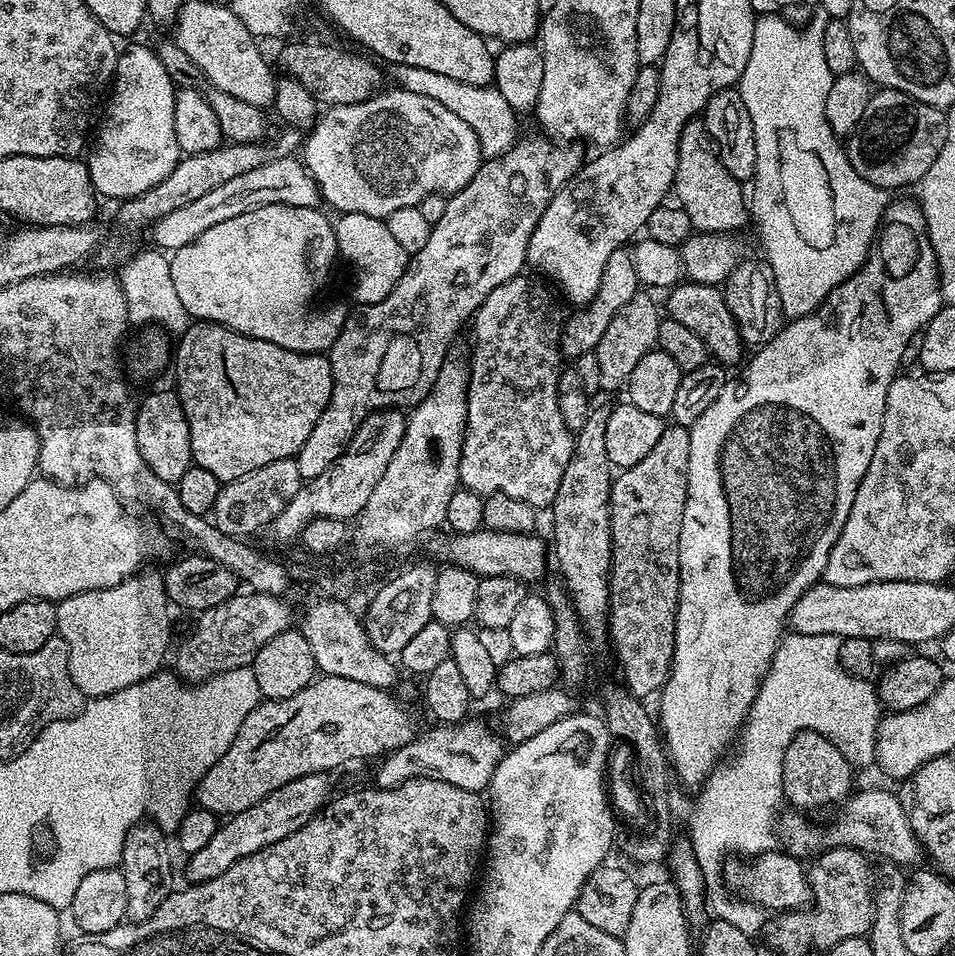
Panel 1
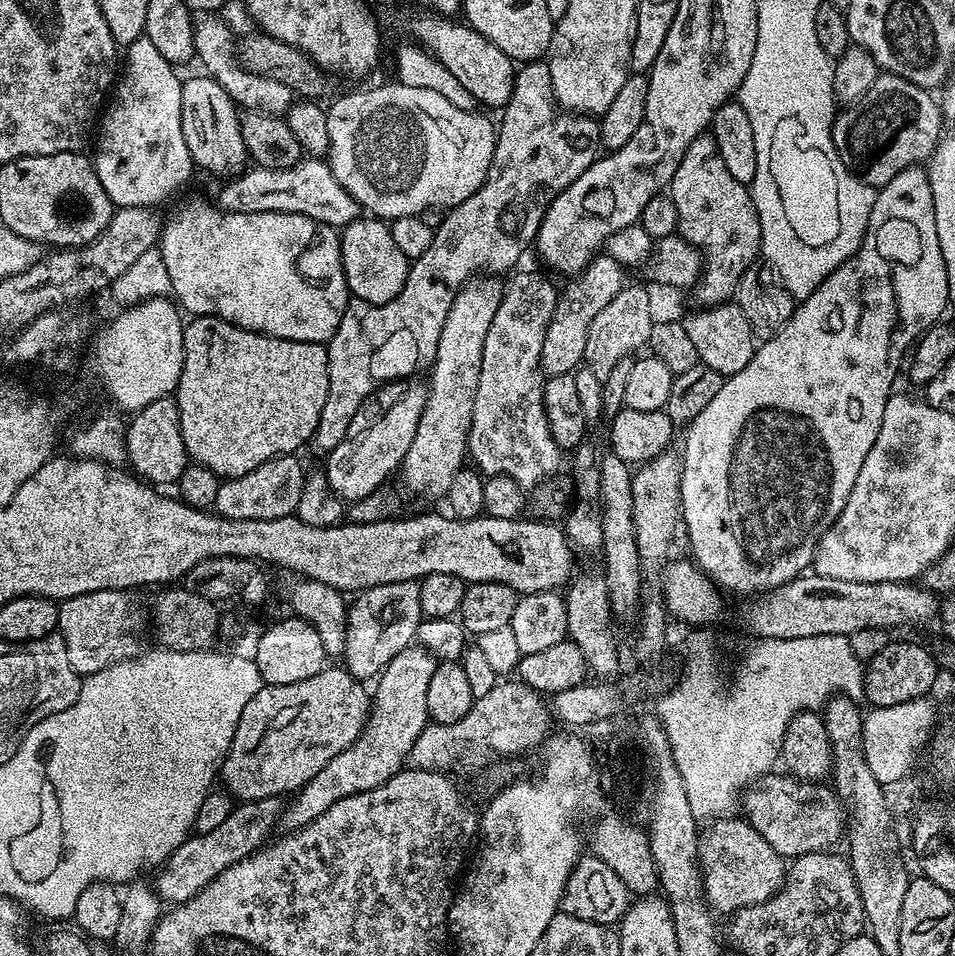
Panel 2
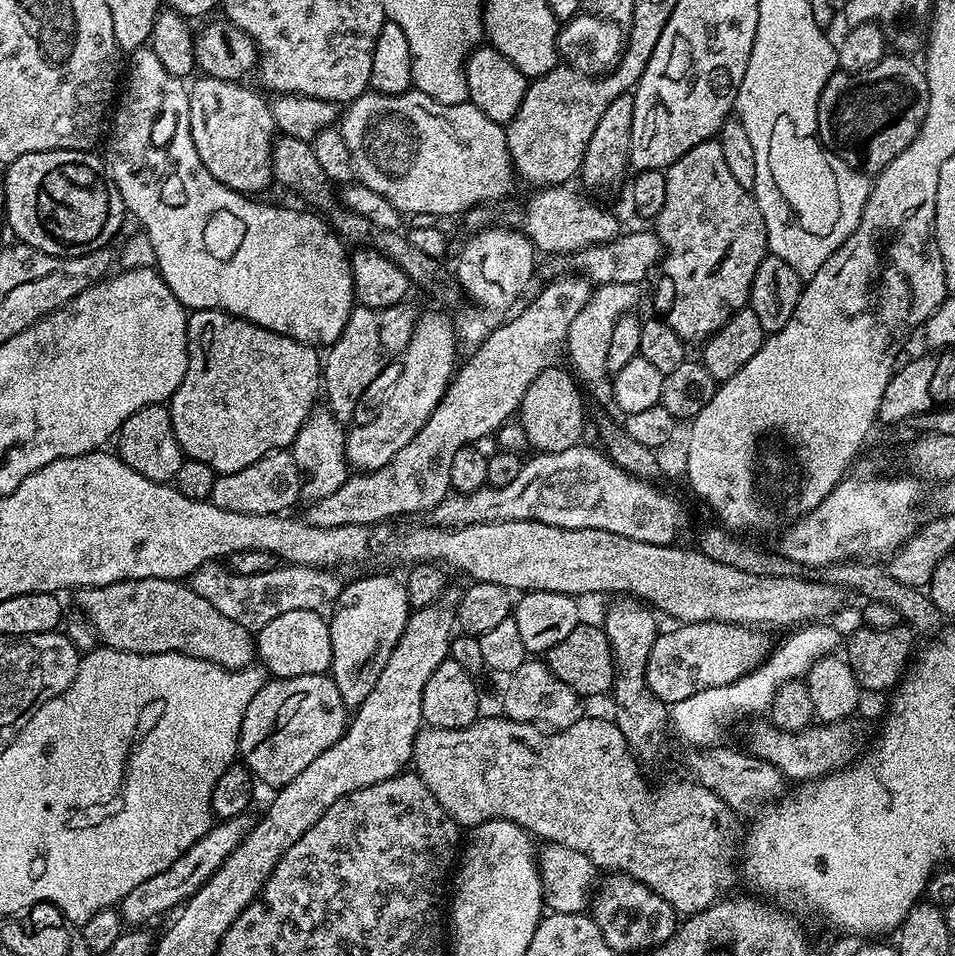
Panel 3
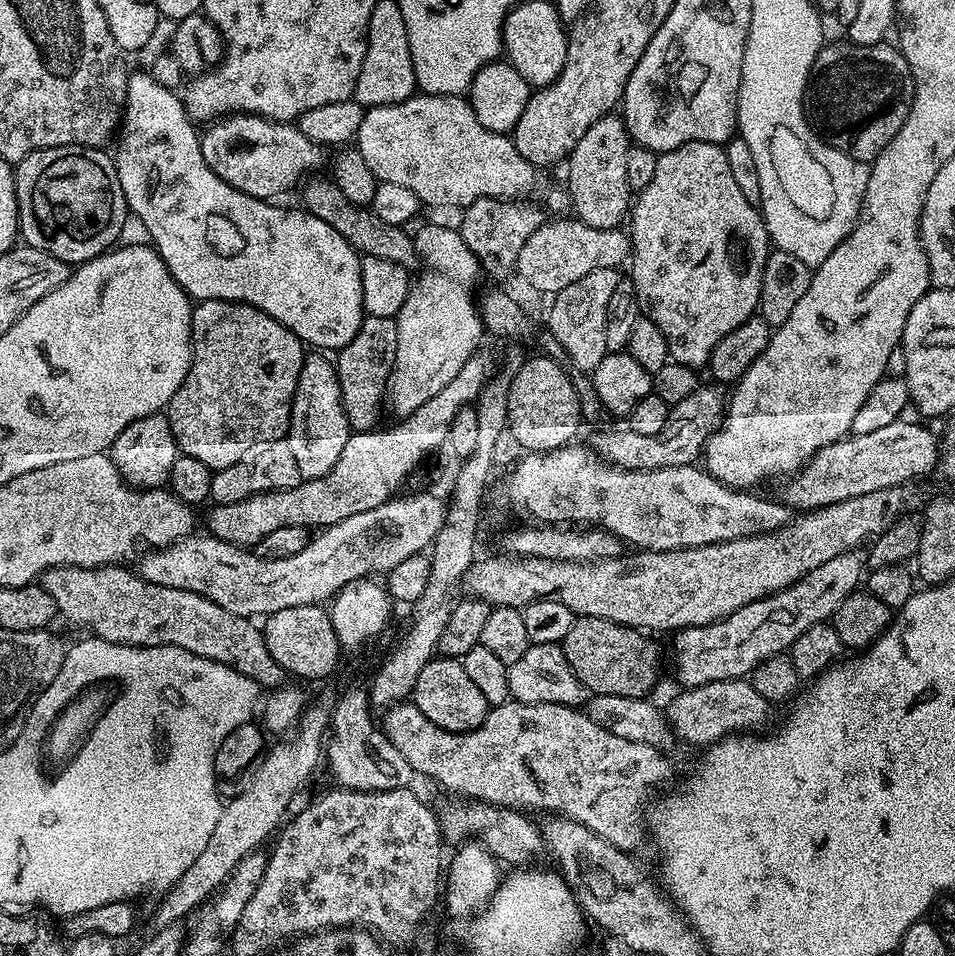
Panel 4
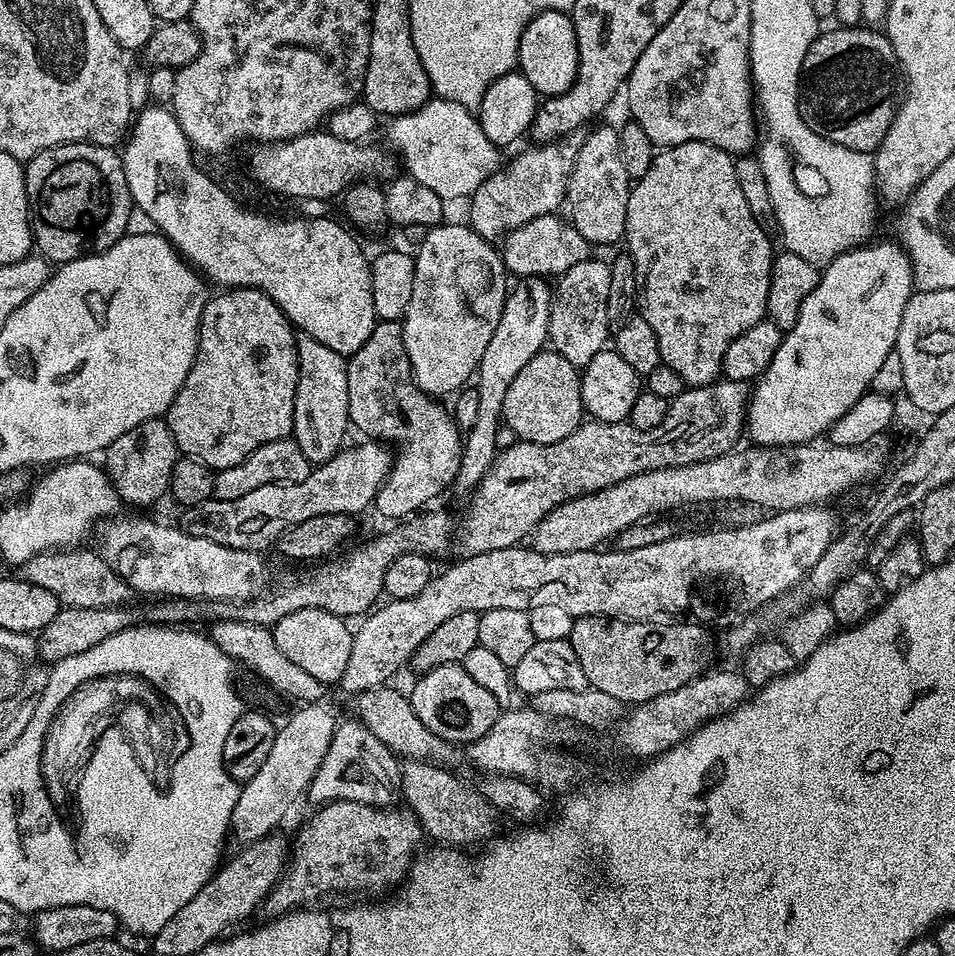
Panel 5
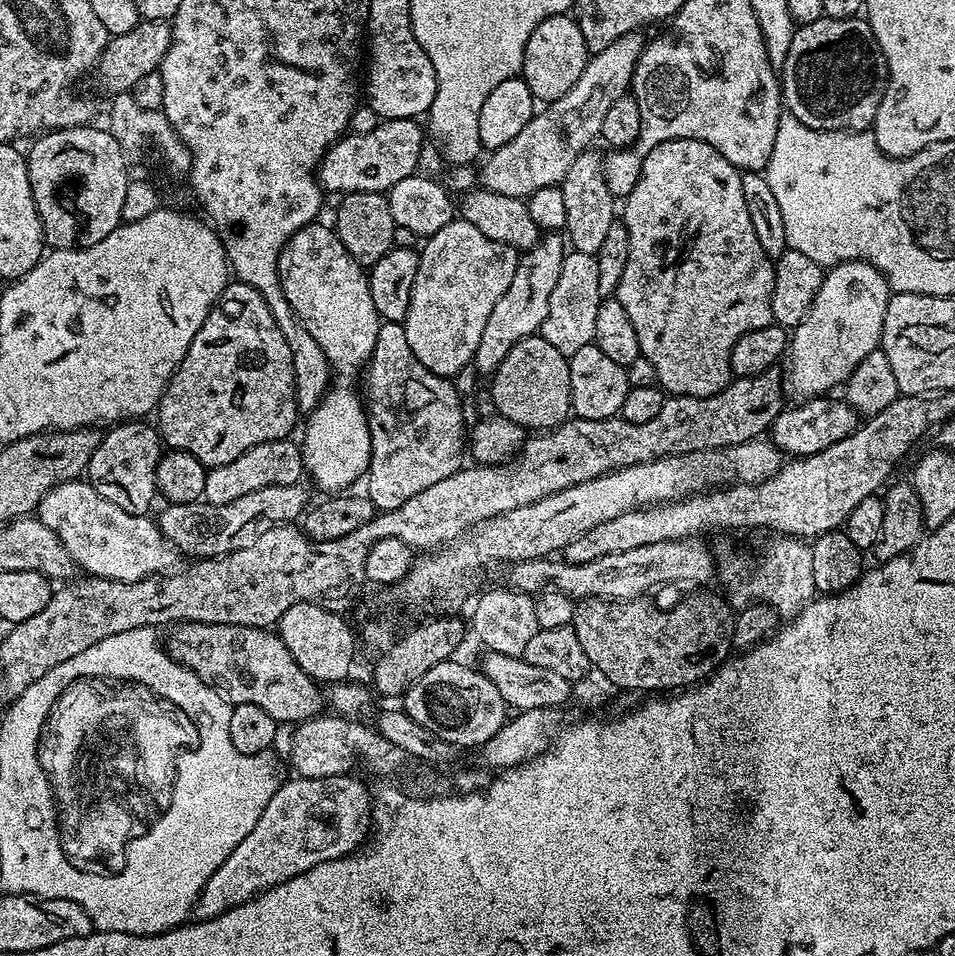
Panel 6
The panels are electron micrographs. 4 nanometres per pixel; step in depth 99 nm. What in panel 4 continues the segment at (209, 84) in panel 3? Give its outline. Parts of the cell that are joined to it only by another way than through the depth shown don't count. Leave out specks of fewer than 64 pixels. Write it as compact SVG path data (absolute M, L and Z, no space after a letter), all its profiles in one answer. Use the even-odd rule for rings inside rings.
M233 114L205 128L208 129L205 132L203 129L200 136L200 149L210 170L239 192L259 200L271 201L279 192L290 191L296 183L299 185L305 178L319 173L316 171L324 164L325 149L310 142L310 138L306 138L306 134L302 134L292 122L267 120L265 116Z

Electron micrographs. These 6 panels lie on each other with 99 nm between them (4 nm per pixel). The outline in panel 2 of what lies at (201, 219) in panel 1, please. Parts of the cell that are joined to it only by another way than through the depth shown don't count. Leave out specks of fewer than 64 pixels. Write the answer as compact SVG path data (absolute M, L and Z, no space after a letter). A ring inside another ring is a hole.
M304 158L299 164L289 168L261 168L249 167L239 176L231 177L228 184L220 192L219 207L225 212L245 212L246 214L258 214L259 212L289 212L290 214L302 214L314 218L330 227L343 230L350 222L359 220L362 215L360 203L336 181L330 166L320 158Z

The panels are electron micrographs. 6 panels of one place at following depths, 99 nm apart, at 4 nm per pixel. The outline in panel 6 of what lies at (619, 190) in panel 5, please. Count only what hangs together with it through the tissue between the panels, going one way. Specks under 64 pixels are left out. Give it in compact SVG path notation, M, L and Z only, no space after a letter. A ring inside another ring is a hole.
M588 150L581 152L577 160L570 166L570 170L566 170L566 178L558 186L558 200L562 205L564 228L566 229L566 236L570 241L571 247L578 252L591 252L594 254L602 246L602 241L606 238L606 233L609 232L610 226L617 219L618 208L617 205L616 208L612 205L614 203L614 197L608 188L608 183L604 177L601 165L598 163L598 160L596 164L595 158L590 153L591 151Z

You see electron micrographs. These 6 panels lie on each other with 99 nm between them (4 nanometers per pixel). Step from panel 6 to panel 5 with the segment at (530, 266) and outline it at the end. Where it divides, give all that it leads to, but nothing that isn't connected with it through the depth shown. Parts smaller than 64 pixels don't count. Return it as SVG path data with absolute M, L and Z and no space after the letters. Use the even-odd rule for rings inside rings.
M529 276L519 281L520 285L509 291L504 309L500 315L498 326L490 338L490 346L486 346L486 354L482 354L480 367L476 369L474 387L478 392L479 409L471 417L472 429L463 437L460 465L454 483L454 491L467 497L475 492L482 478L488 472L493 460L498 455L494 434L502 425L506 390L510 390L510 382L514 382L514 374L530 362L549 343L548 323L552 313L553 289L547 279Z

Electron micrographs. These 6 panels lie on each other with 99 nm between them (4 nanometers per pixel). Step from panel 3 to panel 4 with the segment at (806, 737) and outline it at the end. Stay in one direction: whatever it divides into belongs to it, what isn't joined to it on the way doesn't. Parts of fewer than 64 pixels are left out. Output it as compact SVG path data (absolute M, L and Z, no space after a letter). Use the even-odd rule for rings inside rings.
M747 679L714 681L696 688L683 689L666 708L666 717L673 733L690 744L708 746L725 736L754 730L768 716L769 701L754 690Z

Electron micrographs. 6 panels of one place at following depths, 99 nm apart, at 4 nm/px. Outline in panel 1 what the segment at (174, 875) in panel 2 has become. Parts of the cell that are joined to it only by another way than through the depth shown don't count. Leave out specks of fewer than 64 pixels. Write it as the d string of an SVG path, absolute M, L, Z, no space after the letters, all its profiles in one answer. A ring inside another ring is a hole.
M322 772L310 774L306 778L294 778L294 782L286 782L286 786L266 794L262 802L254 802L254 806L227 817L217 827L214 838L210 838L210 842L206 842L202 850L187 857L188 865L184 868L185 874L188 875L187 883L201 884L218 878L223 872L230 870L234 862L250 858L258 854L258 850L269 848L274 842L282 842L282 838L306 826L306 822L314 819L330 799L328 791L331 790L332 784L328 779L329 777Z

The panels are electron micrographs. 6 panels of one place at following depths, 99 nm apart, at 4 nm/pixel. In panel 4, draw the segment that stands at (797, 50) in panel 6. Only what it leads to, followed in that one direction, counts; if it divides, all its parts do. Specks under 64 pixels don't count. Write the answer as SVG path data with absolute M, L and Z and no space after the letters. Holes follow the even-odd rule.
M832 42L825 43L821 48L818 58L812 65L810 65L810 72L812 72L812 81L806 84L806 115L816 133L825 144L831 148L841 148L842 151L853 156L856 160L871 162L876 159L876 155L886 147L894 138L894 134L898 134L898 130L902 130L902 126L908 117L908 109L912 102L912 95L916 92L916 86L912 79L912 71L908 69L908 63L903 54L901 54L899 47L888 45L888 42L881 42L872 44L868 48L863 48L861 44L854 44L851 42L843 42L844 44L832 44Z

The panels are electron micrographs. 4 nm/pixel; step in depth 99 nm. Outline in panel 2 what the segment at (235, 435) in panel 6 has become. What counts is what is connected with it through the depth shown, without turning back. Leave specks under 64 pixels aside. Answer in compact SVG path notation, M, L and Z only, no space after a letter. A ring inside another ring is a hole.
M192 316L184 326L184 365L180 381L174 393L178 406L178 418L182 426L182 442L189 457L195 463L214 470L221 478L250 474L262 462L272 460L276 456L291 456L299 453L299 448L311 441L318 426L318 418L322 418L322 406L326 406L326 394L330 394L330 374L328 373L328 350L325 345L310 342L294 342L286 338L274 338L261 332L251 332L236 324L226 322L217 316Z

